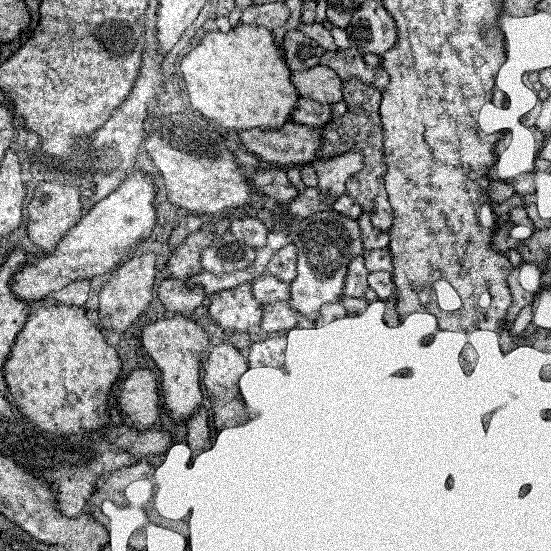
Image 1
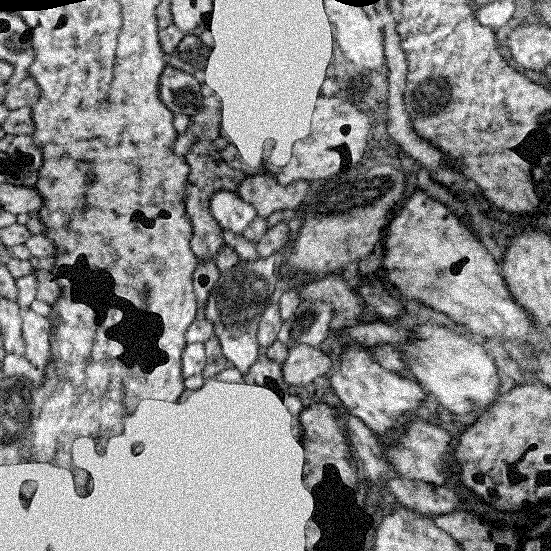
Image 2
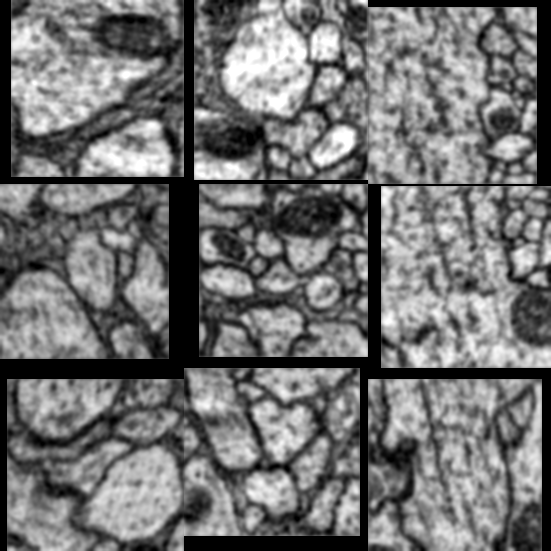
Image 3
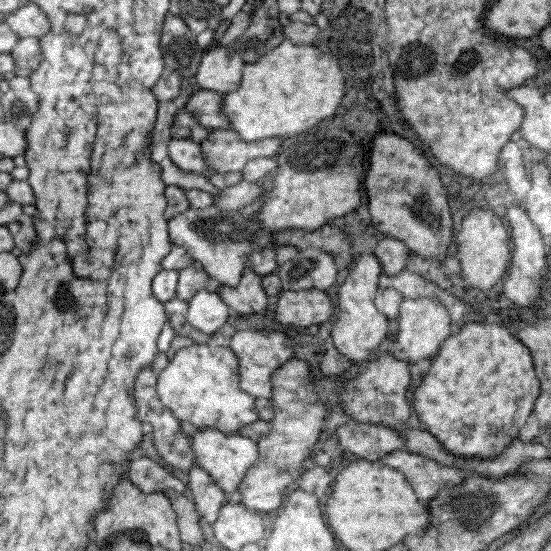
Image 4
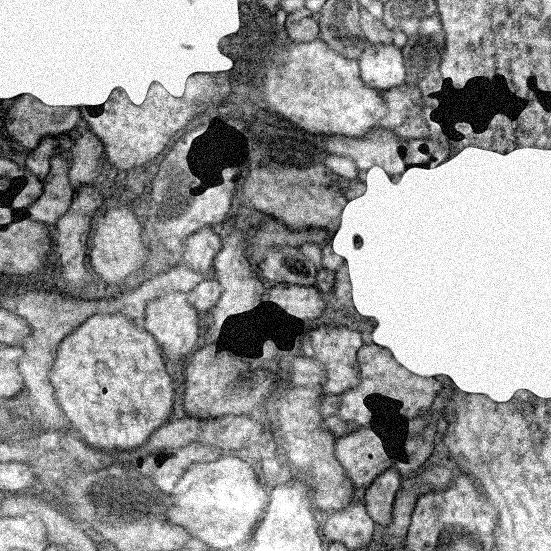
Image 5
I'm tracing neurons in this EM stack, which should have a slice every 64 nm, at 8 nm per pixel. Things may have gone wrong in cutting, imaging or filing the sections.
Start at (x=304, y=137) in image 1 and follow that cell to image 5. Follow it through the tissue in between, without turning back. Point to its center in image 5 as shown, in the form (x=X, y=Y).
(x=383, y=151)

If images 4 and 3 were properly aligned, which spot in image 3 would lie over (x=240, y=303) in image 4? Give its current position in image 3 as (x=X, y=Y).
(x=292, y=281)

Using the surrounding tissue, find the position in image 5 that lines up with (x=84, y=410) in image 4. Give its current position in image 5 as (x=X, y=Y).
(x=506, y=413)

